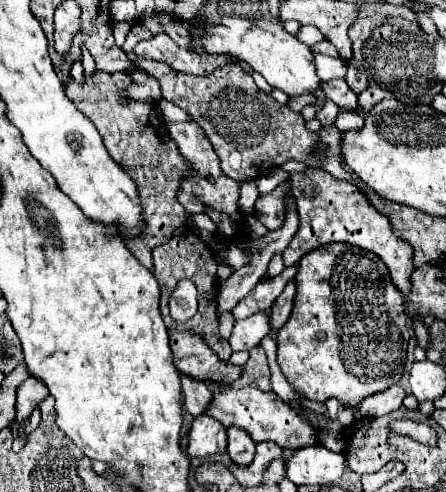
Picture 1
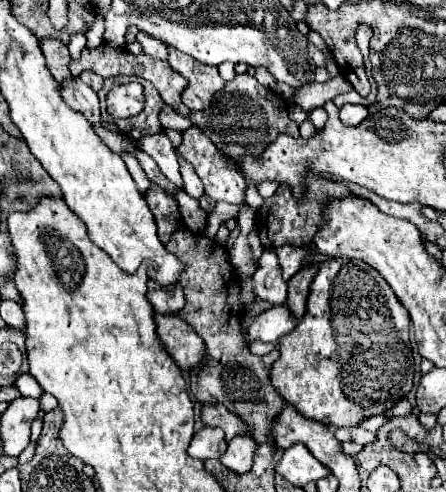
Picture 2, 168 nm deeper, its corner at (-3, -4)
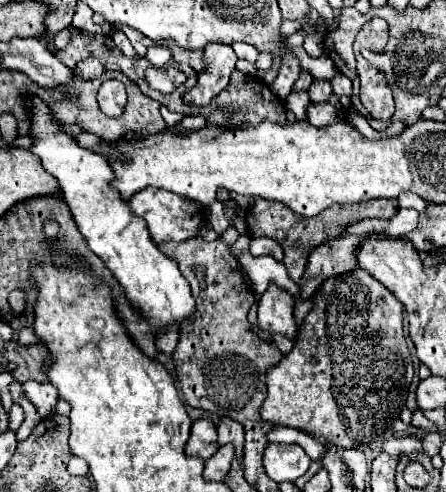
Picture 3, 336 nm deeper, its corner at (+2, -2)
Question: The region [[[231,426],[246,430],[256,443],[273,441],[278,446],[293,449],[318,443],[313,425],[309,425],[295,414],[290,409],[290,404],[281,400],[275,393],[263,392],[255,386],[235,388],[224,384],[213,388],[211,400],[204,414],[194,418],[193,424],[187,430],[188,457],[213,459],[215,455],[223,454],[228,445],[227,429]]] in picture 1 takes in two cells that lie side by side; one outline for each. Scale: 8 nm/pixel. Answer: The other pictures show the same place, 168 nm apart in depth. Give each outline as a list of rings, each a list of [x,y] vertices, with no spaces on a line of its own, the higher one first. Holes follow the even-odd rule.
[[[218,385],[213,388],[212,397],[204,414],[219,420],[225,428],[237,426],[251,435],[254,442],[273,441],[278,446],[298,449],[306,445],[315,445],[313,425],[309,425],[303,418],[290,409],[290,404],[281,400],[273,392],[263,392],[255,386],[235,388],[232,385]]]
[[[200,414],[193,420],[193,424],[187,430],[188,435],[188,457],[201,459],[213,459],[217,454],[223,454],[228,445],[227,429],[219,420],[210,418],[206,414]]]

